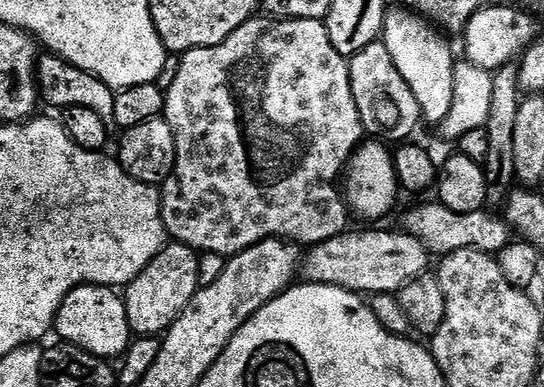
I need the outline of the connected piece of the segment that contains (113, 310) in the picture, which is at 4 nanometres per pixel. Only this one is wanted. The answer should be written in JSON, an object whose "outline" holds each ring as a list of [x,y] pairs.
{"outline":[[[81,284],[70,290],[60,303],[54,332],[63,343],[73,344],[95,356],[105,358],[123,357],[133,339],[132,327],[128,324],[126,306],[119,291],[102,284]]]}

